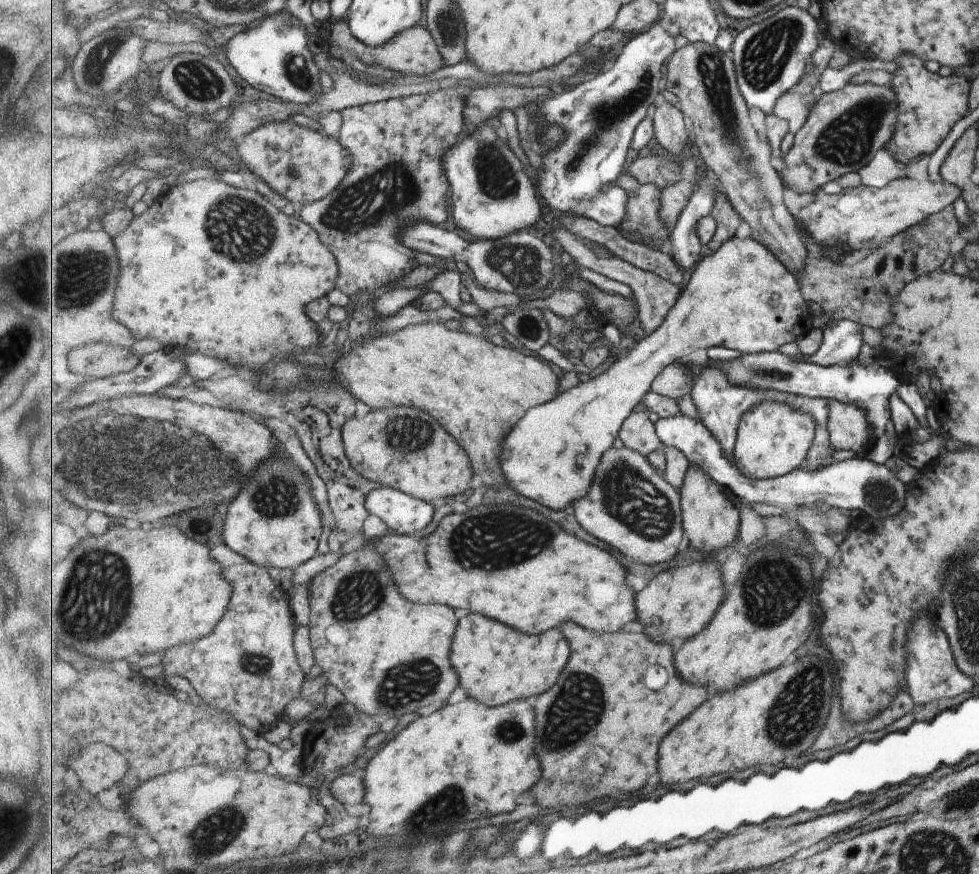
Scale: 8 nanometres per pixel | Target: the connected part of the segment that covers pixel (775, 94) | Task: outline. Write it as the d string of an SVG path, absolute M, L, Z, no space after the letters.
M798 6L784 7L742 30L734 38L731 56L736 66L739 88L747 104L765 115L774 112L777 100L801 82L811 54L825 35L826 30L820 27L818 20L807 9Z

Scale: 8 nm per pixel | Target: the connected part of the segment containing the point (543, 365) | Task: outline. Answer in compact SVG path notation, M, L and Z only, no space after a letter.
M443 322L417 324L395 334L372 334L373 338L368 334L367 342L355 346L347 355L346 363L338 372L343 387L371 409L399 408L401 404L409 404L433 414L435 420L468 451L474 472L482 476L487 486L505 480L499 468L499 454L505 450L505 440L515 430L513 426L517 426L529 410L553 402L561 394L559 381L562 373L552 364L519 348L497 346L484 334L475 336L460 328L451 330Z

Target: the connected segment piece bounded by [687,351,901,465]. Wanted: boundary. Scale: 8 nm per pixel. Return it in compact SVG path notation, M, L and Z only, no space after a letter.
M781 352L743 353L741 358L731 361L708 360L705 364L690 362L687 364L689 376L697 379L705 368L721 368L729 372L729 378L737 382L737 386L753 386L753 390L761 390L767 394L767 390L779 390L809 398L821 398L853 404L865 412L868 418L869 432L868 450L861 456L863 460L869 460L873 464L883 465L887 458L892 456L892 449L897 442L891 419L889 418L889 395L897 390L901 380L895 378L895 374L889 374L888 370L881 368L874 362L869 364L850 364L847 366L827 366L821 368L813 363L799 363Z

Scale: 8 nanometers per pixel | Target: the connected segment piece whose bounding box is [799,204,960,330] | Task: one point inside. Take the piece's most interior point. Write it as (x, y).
(860, 288)

